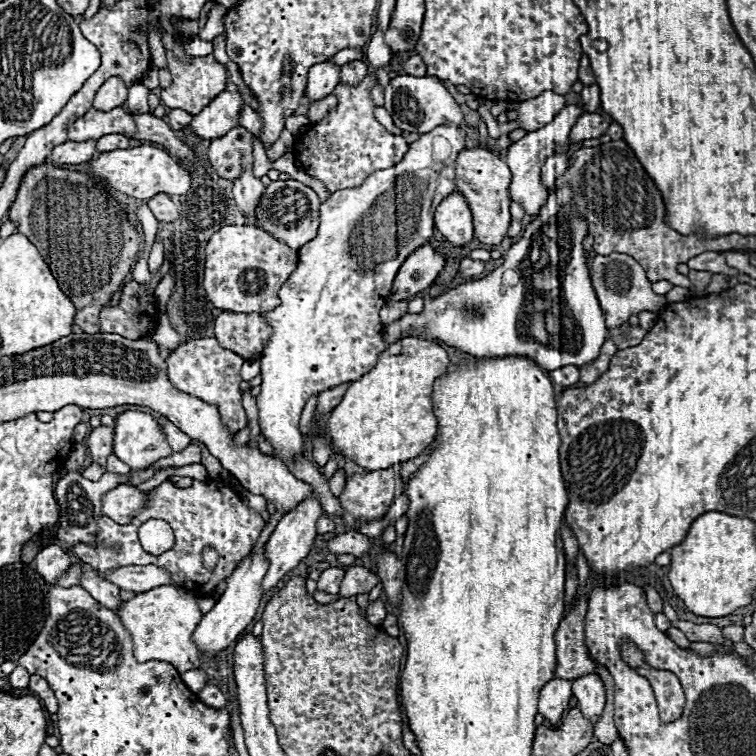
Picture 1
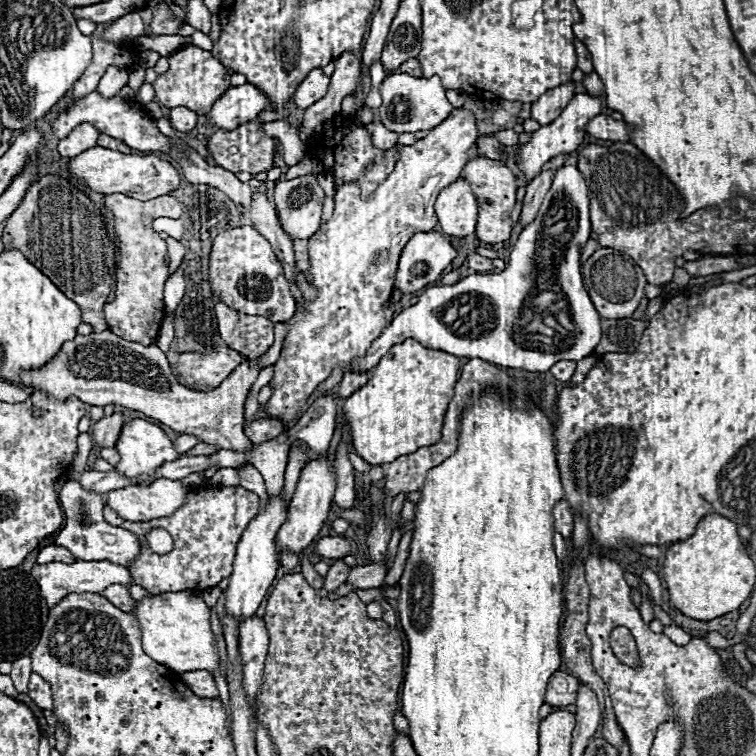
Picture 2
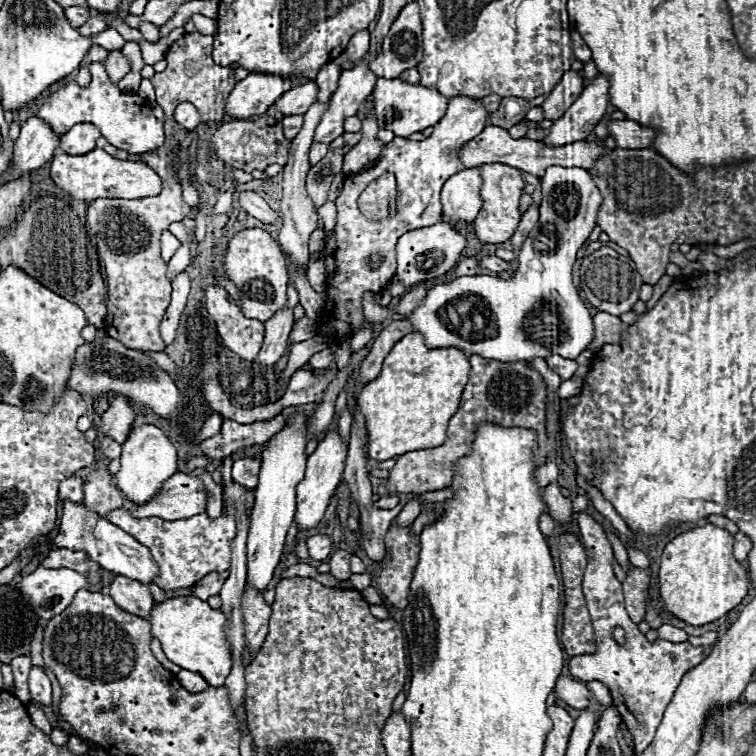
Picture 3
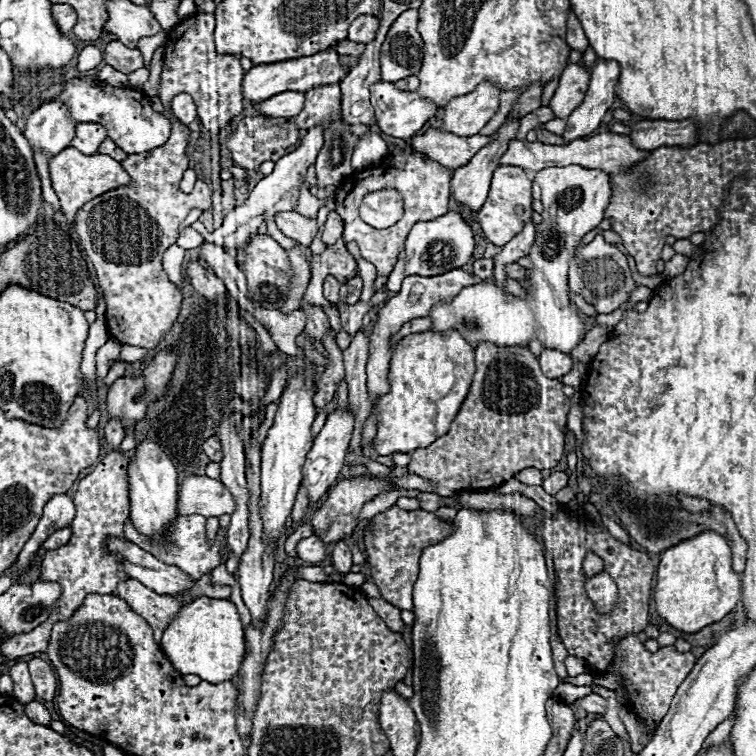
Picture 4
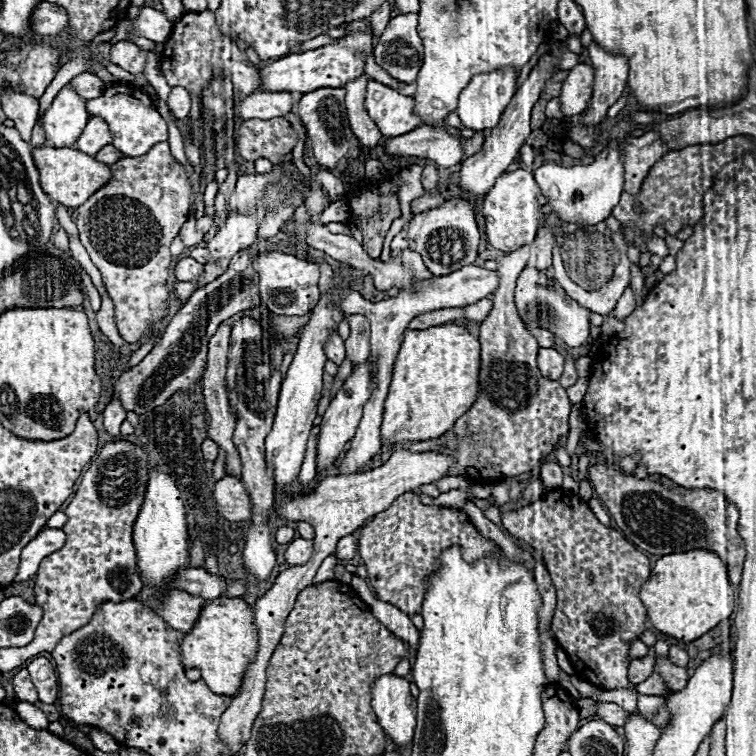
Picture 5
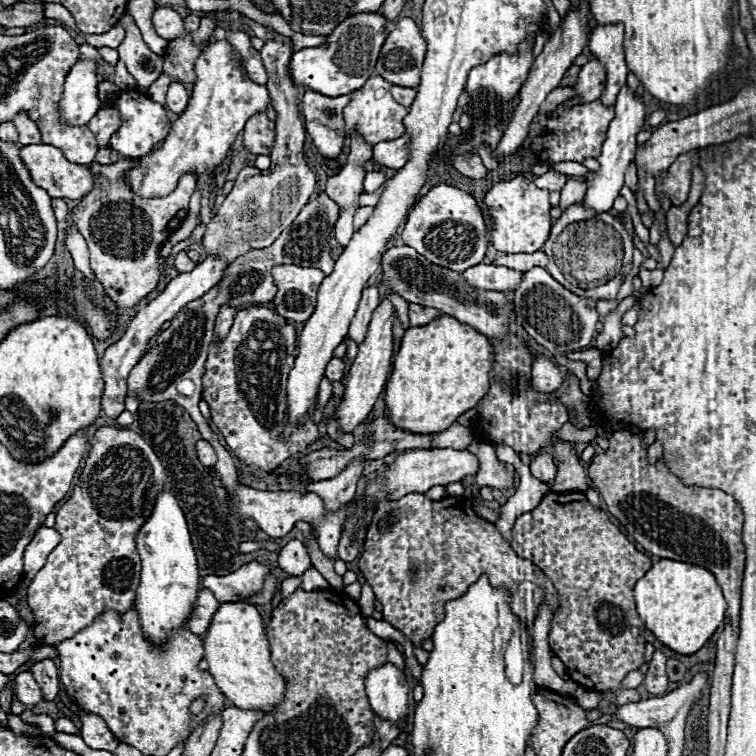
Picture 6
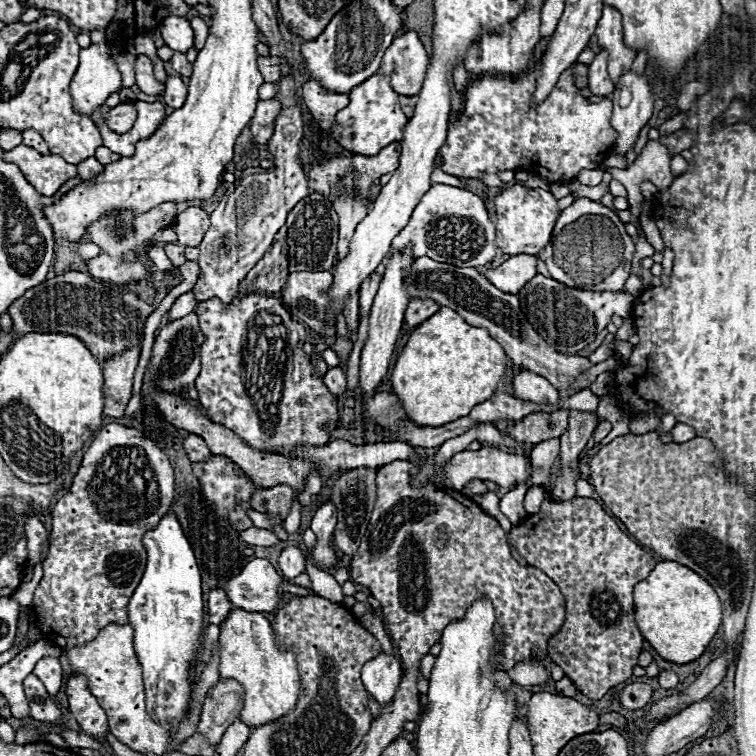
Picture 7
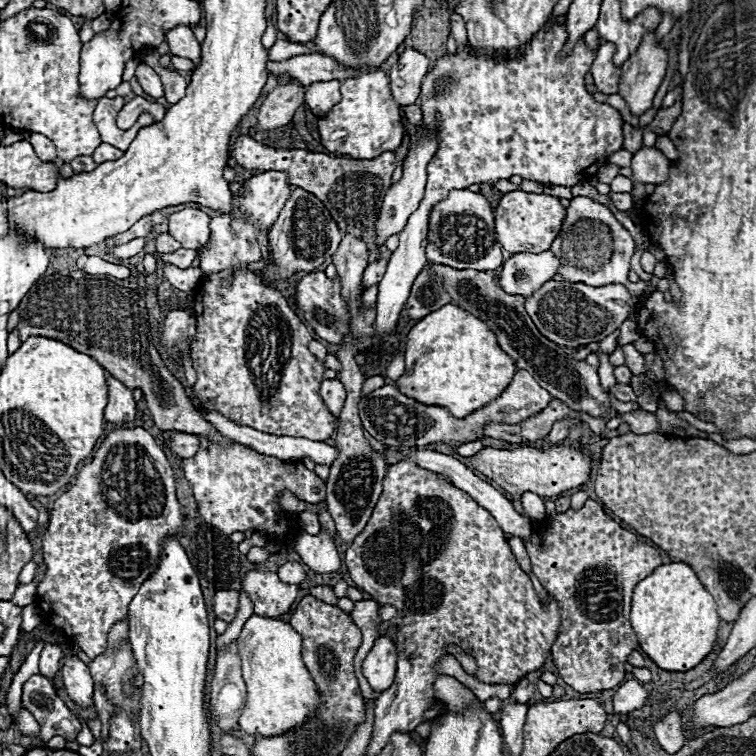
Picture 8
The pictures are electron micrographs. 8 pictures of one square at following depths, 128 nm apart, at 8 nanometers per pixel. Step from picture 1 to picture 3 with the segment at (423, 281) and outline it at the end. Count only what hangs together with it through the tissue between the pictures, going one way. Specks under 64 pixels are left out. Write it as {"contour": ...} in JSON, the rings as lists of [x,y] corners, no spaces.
{"contour":[[[436,222],[432,226],[424,226],[404,234],[398,240],[398,280],[404,286],[414,286],[414,282],[422,282],[422,278],[436,278],[438,274],[446,274],[456,266],[462,252],[466,250],[466,236],[460,234],[450,222]]]}

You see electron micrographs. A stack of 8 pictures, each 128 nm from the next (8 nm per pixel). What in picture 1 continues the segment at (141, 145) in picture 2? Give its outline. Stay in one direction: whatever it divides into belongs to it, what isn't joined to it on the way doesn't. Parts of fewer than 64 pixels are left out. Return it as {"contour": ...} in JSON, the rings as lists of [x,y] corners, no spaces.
{"contour":[[[120,106],[104,112],[90,108],[82,118],[78,118],[68,128],[68,140],[86,140],[86,138],[102,138],[102,134],[124,134],[126,138],[132,138],[136,134],[136,124],[132,114],[124,112]]]}

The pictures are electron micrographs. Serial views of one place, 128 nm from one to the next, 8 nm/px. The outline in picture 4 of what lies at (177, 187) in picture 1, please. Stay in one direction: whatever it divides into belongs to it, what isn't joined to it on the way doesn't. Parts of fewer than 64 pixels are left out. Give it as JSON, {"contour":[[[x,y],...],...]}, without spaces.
{"contour":[[[70,146],[64,148],[60,154],[52,156],[48,160],[48,168],[50,168],[52,188],[62,202],[62,210],[66,216],[66,228],[70,228],[74,224],[76,210],[82,208],[90,198],[96,198],[98,194],[104,194],[106,190],[114,190],[114,188],[126,186],[126,182],[130,182],[130,176],[122,170],[120,162],[116,162],[114,158],[110,158],[106,154],[82,154],[80,150],[70,148]]]}

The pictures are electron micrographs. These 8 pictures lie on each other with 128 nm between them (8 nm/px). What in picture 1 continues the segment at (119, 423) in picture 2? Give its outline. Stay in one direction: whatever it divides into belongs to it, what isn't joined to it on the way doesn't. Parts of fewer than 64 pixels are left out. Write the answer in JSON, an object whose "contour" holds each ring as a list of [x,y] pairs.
{"contour":[[[98,426],[90,432],[90,438],[86,442],[90,456],[94,462],[100,466],[106,464],[106,458],[112,454],[112,444],[114,444],[114,426]]]}

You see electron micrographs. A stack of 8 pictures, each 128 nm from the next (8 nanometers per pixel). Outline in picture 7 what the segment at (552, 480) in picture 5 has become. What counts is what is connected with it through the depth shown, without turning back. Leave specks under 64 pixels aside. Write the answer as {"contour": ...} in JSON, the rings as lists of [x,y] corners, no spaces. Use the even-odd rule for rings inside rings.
{"contour":[[[550,438],[534,446],[534,450],[530,452],[534,466],[532,474],[534,484],[544,484],[544,486],[550,484],[550,468],[558,456],[558,450],[560,450],[560,438]],[[522,484],[506,493],[499,501],[500,511],[508,517],[513,526],[518,526],[526,518],[527,513],[523,507],[527,484]]]}

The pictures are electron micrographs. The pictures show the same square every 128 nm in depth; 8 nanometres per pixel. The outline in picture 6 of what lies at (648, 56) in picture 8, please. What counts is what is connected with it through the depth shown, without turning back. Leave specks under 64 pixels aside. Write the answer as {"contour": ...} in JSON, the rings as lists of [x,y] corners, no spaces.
{"contour":[[[624,86],[620,90],[614,108],[616,108],[616,116],[608,126],[608,134],[606,134],[606,140],[602,146],[602,154],[598,156],[600,172],[594,172],[594,176],[590,180],[586,178],[586,182],[590,182],[590,188],[586,192],[586,198],[582,200],[584,206],[594,208],[596,212],[608,212],[612,208],[612,202],[618,196],[620,188],[624,186],[624,172],[626,172],[628,164],[634,160],[634,152],[638,146],[636,134],[642,130],[644,120],[646,120],[646,106],[636,96],[636,92],[632,92],[628,86]]]}

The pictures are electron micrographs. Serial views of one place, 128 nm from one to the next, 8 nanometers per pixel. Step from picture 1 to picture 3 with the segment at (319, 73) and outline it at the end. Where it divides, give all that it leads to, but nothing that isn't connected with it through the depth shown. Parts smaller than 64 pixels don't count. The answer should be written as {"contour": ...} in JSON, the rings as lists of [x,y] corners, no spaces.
{"contour":[[[310,80],[302,86],[294,86],[292,90],[288,90],[286,94],[282,94],[276,102],[274,108],[286,116],[290,114],[304,114],[310,104],[316,100],[316,84]]]}

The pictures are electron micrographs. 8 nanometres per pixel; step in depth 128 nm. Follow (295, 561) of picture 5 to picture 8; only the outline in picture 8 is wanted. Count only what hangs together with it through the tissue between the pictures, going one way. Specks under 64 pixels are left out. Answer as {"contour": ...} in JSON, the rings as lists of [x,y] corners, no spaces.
{"contour":[[[290,560],[290,562],[286,562],[286,564],[282,564],[278,568],[278,578],[284,584],[296,584],[296,586],[300,586],[304,582],[304,578],[306,578],[306,572],[304,572],[304,566],[300,562]]]}

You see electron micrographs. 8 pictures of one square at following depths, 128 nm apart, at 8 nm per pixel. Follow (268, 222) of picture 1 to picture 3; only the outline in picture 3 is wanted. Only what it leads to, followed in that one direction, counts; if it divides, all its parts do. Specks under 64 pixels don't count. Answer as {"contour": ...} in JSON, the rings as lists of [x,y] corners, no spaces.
{"contour":[[[342,134],[328,146],[328,154],[310,168],[306,176],[306,190],[308,196],[314,200],[316,206],[322,206],[328,194],[328,188],[336,174],[342,174],[344,154],[360,140],[360,134]]]}

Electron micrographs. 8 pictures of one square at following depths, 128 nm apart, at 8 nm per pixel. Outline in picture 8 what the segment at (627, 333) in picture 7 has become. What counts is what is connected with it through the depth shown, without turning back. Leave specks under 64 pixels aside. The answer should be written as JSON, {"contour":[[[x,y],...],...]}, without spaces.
{"contour":[[[434,264],[434,272],[446,278],[446,290],[450,290],[452,302],[474,316],[482,318],[498,336],[498,342],[504,352],[508,352],[514,364],[522,370],[528,370],[542,388],[546,388],[554,398],[566,402],[572,410],[586,412],[592,418],[616,416],[616,410],[610,406],[610,392],[602,388],[596,368],[582,360],[574,360],[564,352],[562,346],[550,342],[538,332],[534,322],[524,310],[524,298],[506,294],[492,276],[478,270],[454,270],[450,266]]]}

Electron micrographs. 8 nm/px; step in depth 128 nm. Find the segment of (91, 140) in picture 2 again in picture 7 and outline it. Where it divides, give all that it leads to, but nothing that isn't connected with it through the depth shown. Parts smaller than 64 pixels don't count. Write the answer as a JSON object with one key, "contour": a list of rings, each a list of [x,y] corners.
{"contour":[[[134,102],[118,104],[106,114],[106,124],[110,126],[110,130],[114,130],[118,134],[128,132],[132,128],[134,120],[136,120],[136,104]]]}

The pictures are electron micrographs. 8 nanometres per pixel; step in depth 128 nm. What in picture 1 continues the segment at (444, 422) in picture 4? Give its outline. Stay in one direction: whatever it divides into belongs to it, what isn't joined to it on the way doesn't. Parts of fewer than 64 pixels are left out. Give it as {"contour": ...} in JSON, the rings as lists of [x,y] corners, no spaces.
{"contour":[[[402,338],[390,344],[376,366],[358,382],[352,382],[342,402],[332,410],[326,434],[334,448],[354,464],[368,470],[384,470],[416,458],[438,434],[432,390],[434,382],[448,374],[448,352],[430,340]]]}

